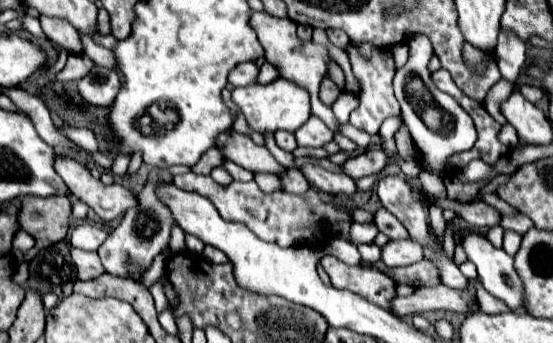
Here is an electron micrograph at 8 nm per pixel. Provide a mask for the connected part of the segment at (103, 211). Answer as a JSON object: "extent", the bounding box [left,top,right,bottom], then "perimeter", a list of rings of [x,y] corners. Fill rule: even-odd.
{"extent":[53,155,137,221],"perimeter":[[[55,155],[53,163],[57,175],[65,181],[69,191],[85,201],[103,221],[111,221],[121,217],[137,199],[133,193],[129,193],[123,185],[103,185],[99,179],[95,179],[85,165],[75,161],[67,155]]]}

